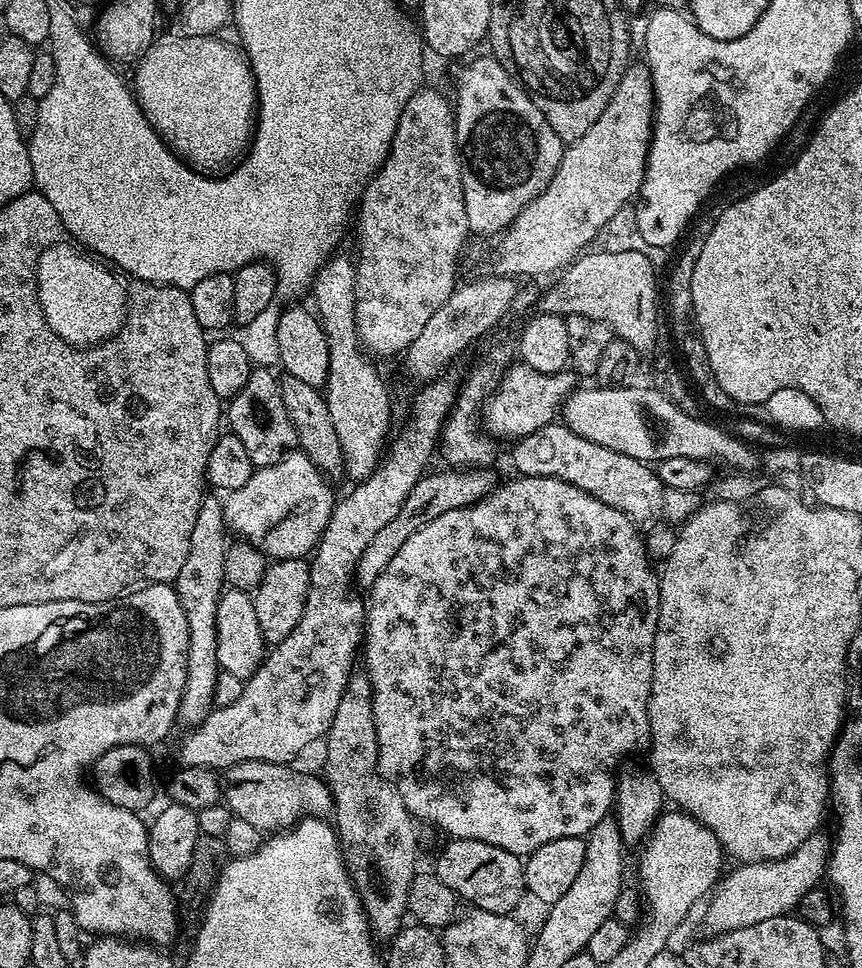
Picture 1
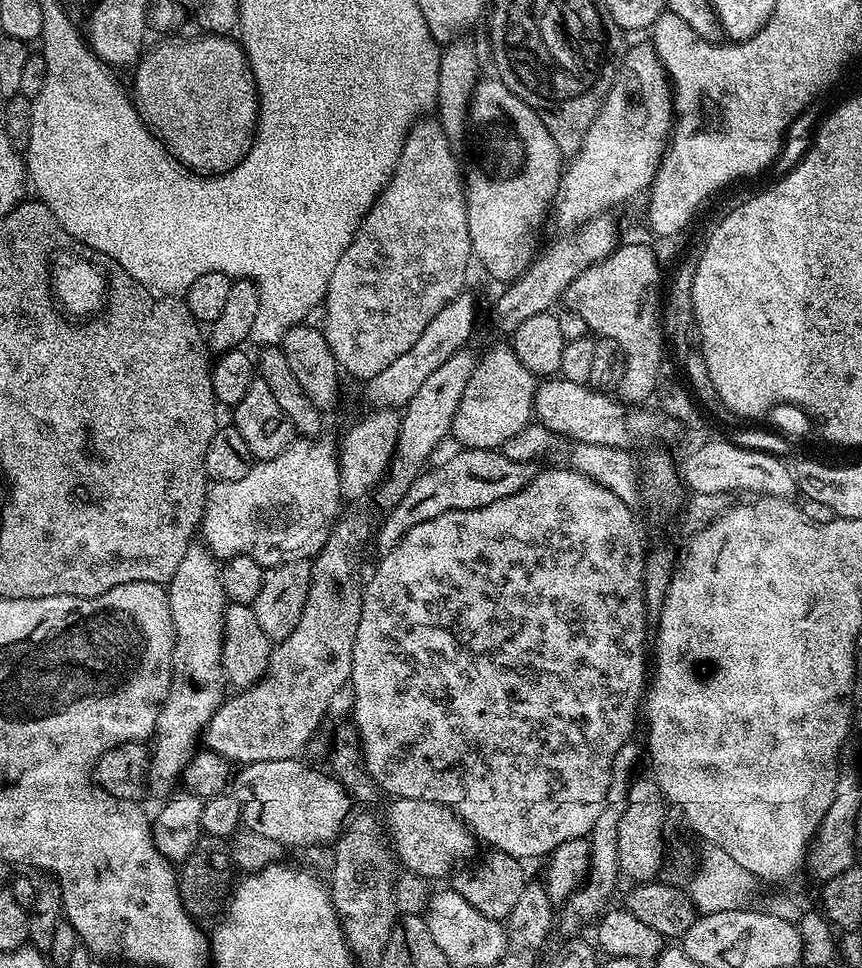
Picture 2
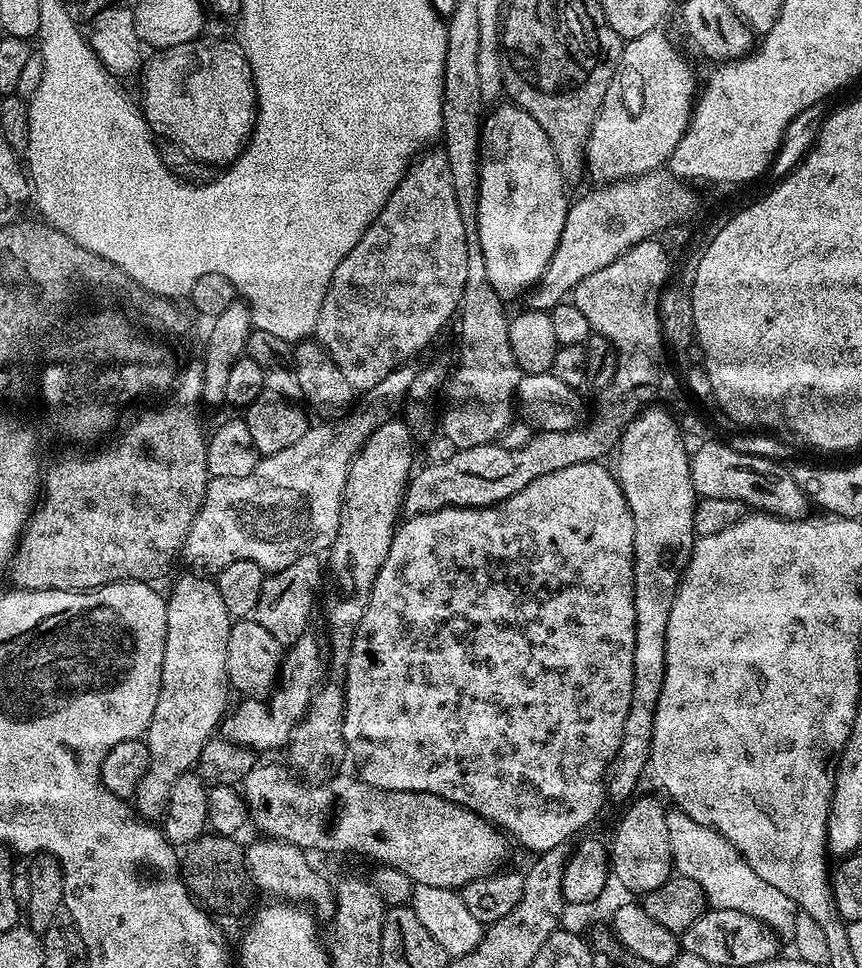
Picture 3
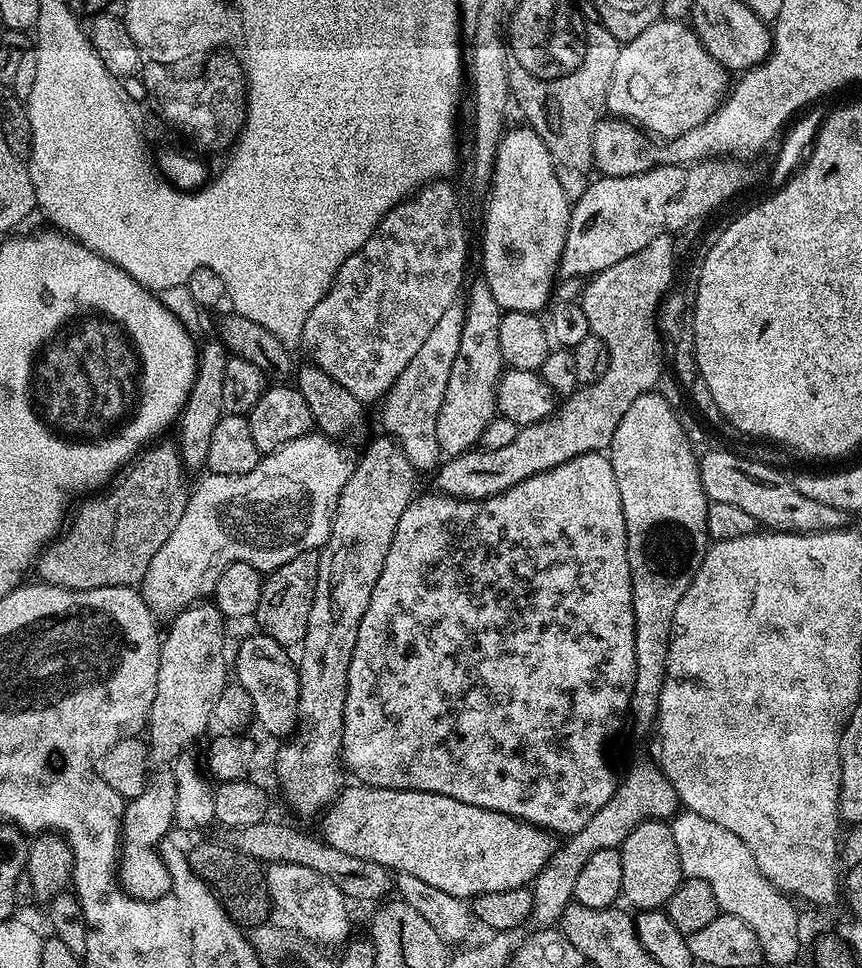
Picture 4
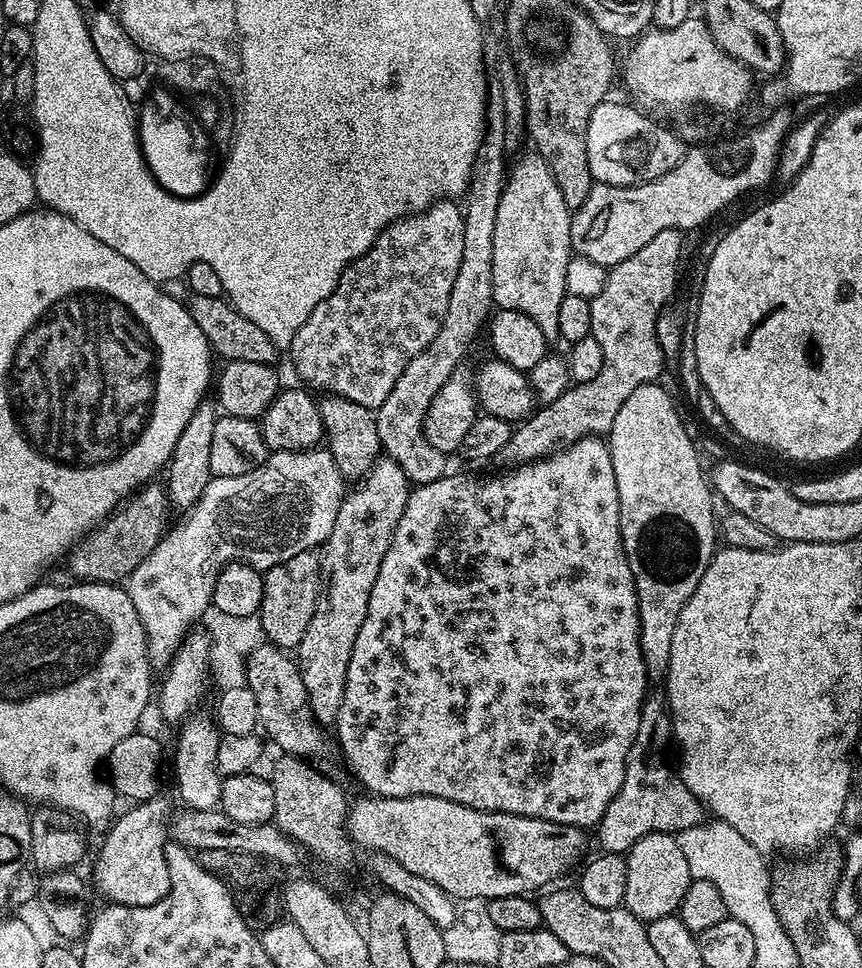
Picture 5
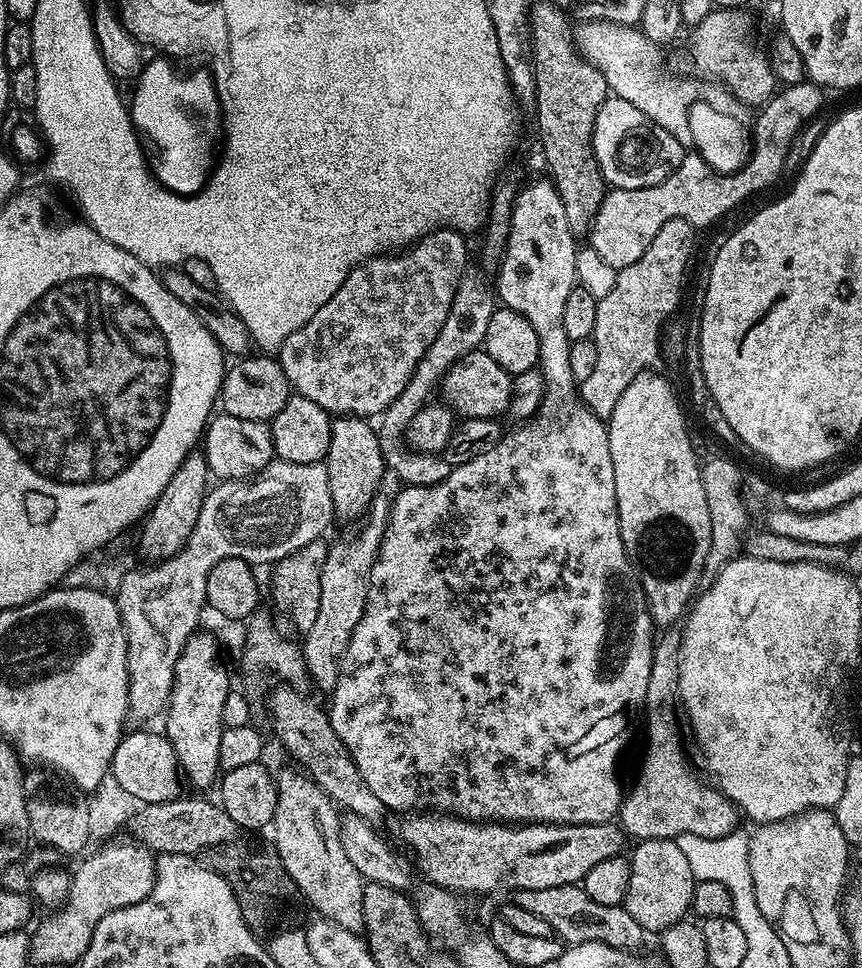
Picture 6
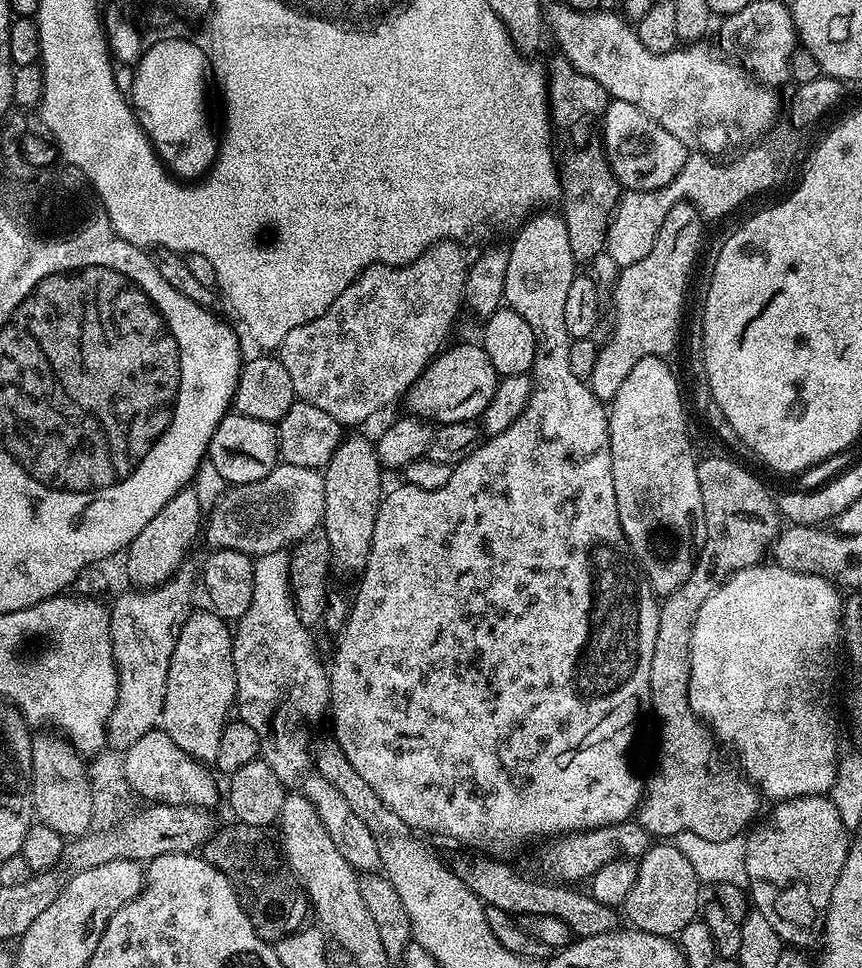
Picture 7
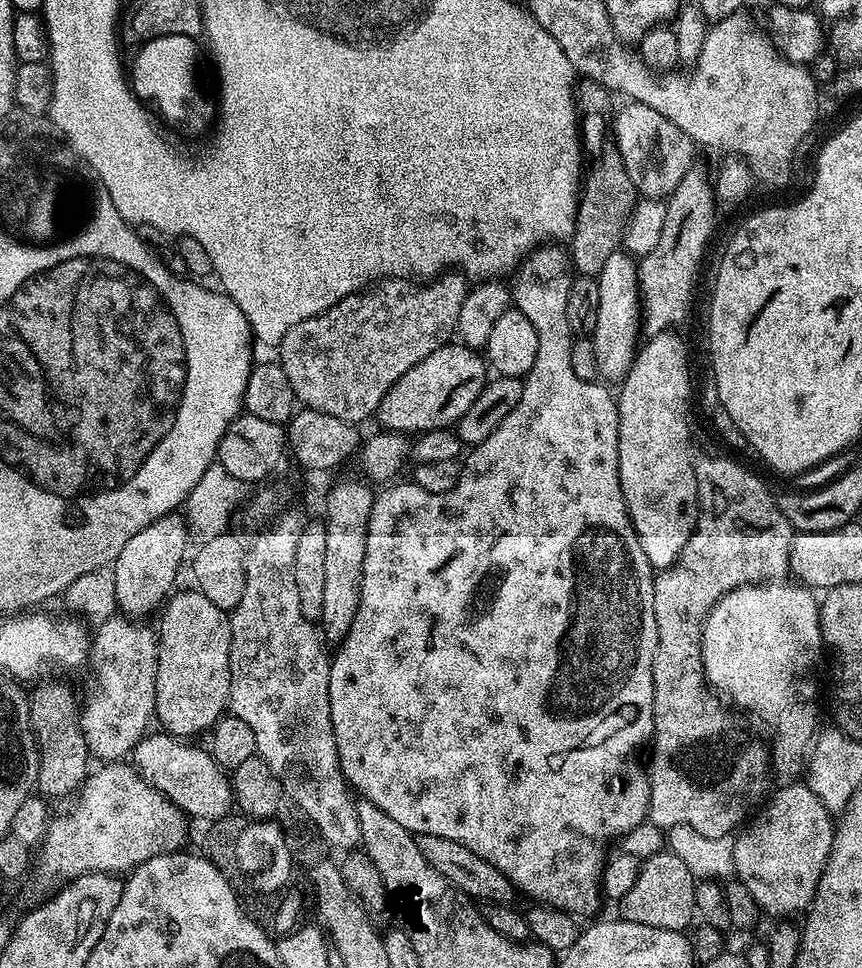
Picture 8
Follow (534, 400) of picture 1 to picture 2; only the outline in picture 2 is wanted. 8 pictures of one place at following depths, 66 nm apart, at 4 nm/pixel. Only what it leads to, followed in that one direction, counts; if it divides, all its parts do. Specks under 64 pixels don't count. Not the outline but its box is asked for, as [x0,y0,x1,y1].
[451,347,537,449]

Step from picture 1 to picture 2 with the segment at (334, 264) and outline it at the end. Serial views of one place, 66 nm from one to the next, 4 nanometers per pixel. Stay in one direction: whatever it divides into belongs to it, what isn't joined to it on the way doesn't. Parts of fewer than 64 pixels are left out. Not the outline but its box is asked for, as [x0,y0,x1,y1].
[338,408,401,500]

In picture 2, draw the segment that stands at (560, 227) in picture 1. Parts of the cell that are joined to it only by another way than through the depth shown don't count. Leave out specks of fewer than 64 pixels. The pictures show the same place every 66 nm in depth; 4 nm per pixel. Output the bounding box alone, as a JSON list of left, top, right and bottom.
[554,43,673,230]

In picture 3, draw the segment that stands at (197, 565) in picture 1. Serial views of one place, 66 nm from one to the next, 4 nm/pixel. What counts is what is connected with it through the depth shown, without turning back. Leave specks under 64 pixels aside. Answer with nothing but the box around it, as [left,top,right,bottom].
[134,572,234,822]

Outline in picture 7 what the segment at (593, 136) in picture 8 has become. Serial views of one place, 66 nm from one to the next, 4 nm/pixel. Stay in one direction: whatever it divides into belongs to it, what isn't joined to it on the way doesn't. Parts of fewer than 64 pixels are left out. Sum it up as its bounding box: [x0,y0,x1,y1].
[547,54,622,262]

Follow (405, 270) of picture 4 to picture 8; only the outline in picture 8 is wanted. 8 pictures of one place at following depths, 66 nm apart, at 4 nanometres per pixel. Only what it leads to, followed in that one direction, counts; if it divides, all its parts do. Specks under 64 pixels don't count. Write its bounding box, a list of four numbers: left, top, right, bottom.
[278,270,469,425]

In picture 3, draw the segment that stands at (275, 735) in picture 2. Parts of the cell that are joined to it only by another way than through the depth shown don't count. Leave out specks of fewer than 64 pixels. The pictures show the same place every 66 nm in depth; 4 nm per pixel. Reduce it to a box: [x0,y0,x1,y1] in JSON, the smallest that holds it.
[218,634,326,754]

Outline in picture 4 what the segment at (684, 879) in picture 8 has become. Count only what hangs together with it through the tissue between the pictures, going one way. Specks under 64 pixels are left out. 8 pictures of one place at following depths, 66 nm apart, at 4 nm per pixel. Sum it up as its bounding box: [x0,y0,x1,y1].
[618,820,682,910]

